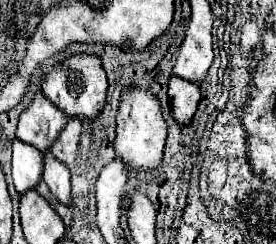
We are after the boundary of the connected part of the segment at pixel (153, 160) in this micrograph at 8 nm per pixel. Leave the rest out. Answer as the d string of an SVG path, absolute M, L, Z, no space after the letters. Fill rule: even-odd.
M129 89L121 97L117 115L117 137L115 137L115 159L119 159L129 171L155 171L163 159L163 147L167 137L167 125L161 115L159 101L145 89Z

